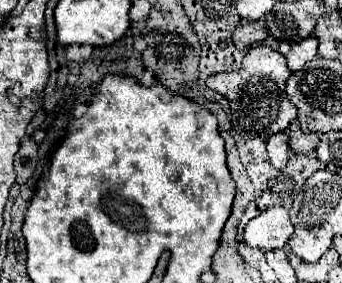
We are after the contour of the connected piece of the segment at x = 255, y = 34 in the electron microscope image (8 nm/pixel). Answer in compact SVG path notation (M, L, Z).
M260 20L260 22L242 22L234 32L232 32L232 40L234 40L234 46L238 50L244 50L244 48L250 48L250 44L260 44L268 34L268 28L266 28L266 22Z

